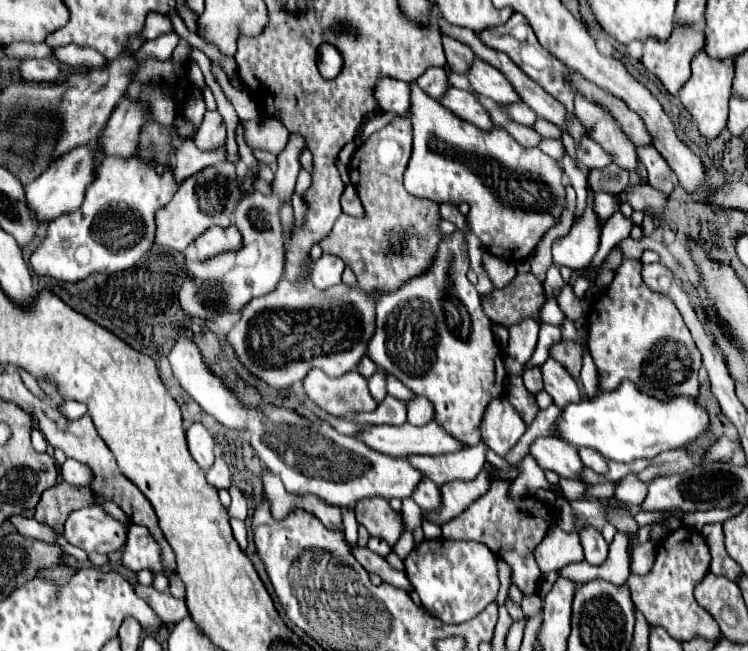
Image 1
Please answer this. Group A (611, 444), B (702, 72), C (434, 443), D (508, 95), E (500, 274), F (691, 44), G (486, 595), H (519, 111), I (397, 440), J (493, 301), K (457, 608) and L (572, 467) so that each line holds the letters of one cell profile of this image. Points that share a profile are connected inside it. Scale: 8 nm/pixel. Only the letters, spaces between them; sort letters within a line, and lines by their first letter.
A
B
C I
D
E
F
G K
H
J
L

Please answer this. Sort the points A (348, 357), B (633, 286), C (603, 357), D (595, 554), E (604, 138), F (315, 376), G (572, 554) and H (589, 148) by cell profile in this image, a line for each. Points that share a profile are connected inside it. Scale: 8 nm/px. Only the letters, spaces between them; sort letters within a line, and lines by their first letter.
A
B C
D
E
F
G
H

